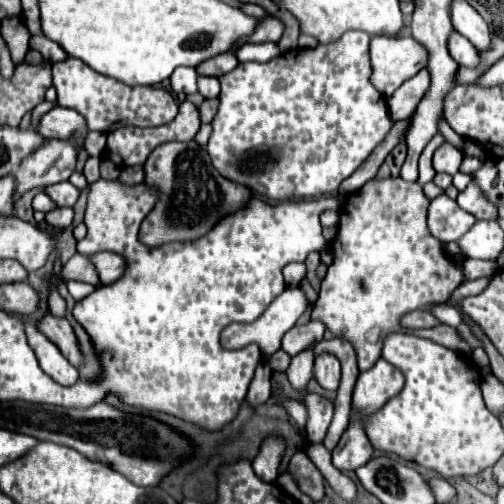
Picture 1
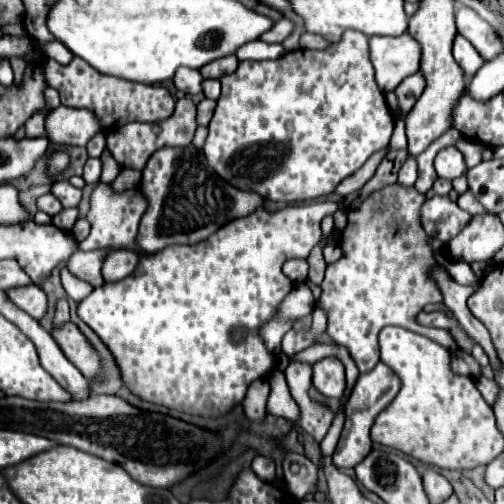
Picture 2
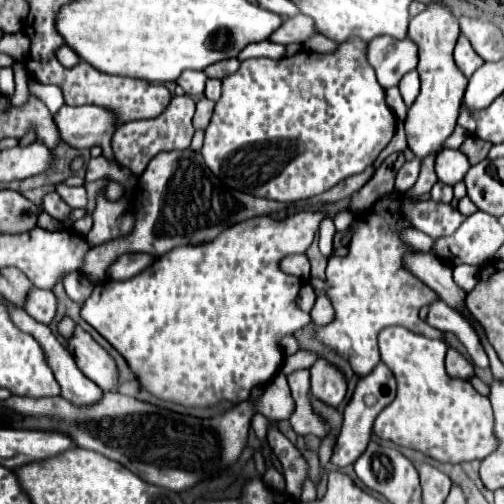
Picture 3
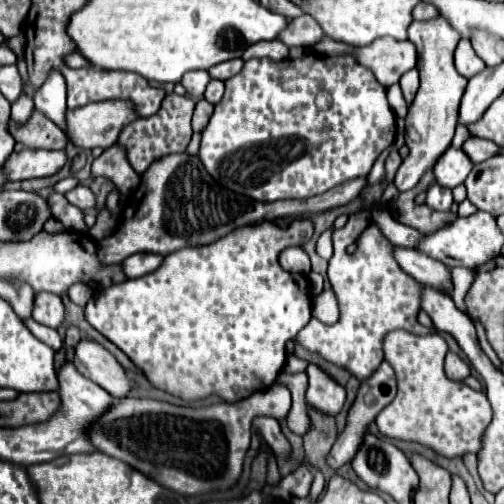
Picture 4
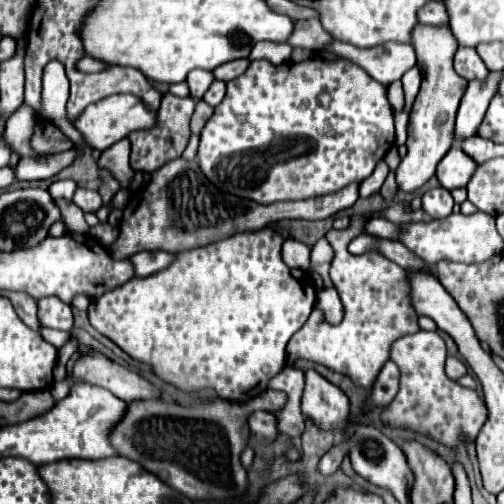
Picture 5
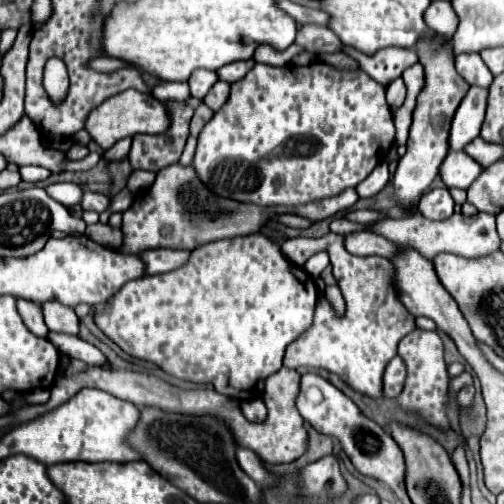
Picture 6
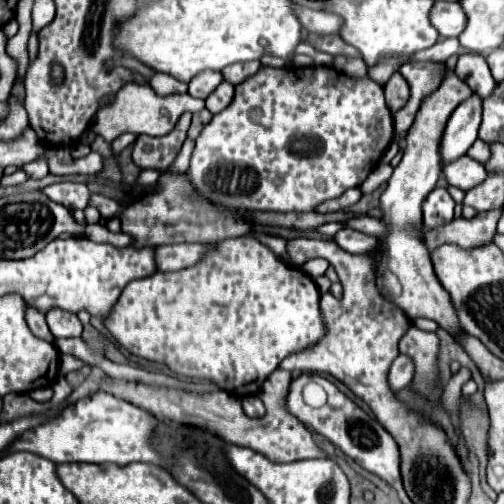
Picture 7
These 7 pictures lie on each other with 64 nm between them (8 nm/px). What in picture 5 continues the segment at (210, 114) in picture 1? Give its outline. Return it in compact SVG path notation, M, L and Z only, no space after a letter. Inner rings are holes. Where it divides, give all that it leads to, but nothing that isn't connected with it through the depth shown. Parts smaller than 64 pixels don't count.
M198 100L198 102L196 102L196 110L194 110L194 116L192 116L192 124L190 124L192 134L200 134L200 132L202 132L204 124L206 124L208 118L212 116L212 112L214 112L214 108L208 106L204 100Z

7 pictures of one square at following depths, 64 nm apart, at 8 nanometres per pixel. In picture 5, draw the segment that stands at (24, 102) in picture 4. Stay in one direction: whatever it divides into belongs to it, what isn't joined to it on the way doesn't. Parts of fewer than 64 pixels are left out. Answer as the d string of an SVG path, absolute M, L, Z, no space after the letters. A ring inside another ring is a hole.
M22 104L6 122L4 138L10 144L10 148L20 156L36 156L36 152L30 148L30 136L36 124L36 112L28 108L28 104Z

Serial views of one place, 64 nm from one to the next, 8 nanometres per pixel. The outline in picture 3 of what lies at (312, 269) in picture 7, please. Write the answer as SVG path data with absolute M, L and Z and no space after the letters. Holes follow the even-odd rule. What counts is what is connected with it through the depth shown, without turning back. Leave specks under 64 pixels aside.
M324 218L320 224L320 252L324 256L330 256L333 251L333 238L336 233L334 222L330 218Z

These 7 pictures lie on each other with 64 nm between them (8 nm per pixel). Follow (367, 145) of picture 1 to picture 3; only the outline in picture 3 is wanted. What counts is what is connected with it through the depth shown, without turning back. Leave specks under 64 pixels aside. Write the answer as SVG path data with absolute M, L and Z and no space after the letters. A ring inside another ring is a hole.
M346 40L346 42L338 44L336 52L332 52L332 54L318 54L318 52L310 52L310 50L300 50L298 54L284 56L280 60L270 60L270 58L244 60L236 74L226 76L222 80L222 96L216 102L216 110L214 110L214 116L208 124L208 128L206 128L206 138L204 138L204 146L202 146L202 156L204 156L206 166L214 172L214 176L218 176L230 188L240 190L240 192L248 192L248 194L254 194L260 198L276 200L276 202L308 200L312 196L324 194L326 190L330 190L332 186L342 182L344 178L362 172L366 166L370 166L378 158L378 154L388 146L388 142L392 140L392 136L396 132L396 116L386 104L384 88L378 84L376 74L372 72L372 66L368 64L368 60L364 60L364 48L366 48L364 40Z

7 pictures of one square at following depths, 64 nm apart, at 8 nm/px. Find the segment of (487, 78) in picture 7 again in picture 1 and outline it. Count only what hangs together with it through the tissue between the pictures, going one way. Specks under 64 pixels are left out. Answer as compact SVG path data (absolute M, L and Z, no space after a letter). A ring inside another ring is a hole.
M456 30L452 32L452 36L448 40L448 52L462 66L476 66L478 64L478 50L472 46L470 40L460 36Z

